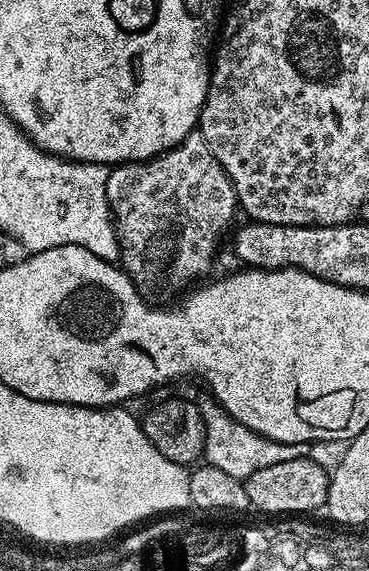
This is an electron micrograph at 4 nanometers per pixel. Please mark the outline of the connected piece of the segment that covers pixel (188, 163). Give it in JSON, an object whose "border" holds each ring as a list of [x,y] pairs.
{"border":[[[198,129],[163,155],[141,159],[138,163],[119,163],[111,166],[106,192],[110,213],[114,217],[118,232],[120,266],[123,271],[129,273],[130,280],[146,297],[174,294],[177,296],[191,285],[197,284],[203,277],[209,276],[210,266],[214,263],[214,250],[218,247],[218,238],[221,237],[222,230],[233,221],[234,211],[239,210],[238,198],[224,165],[216,161],[212,149],[208,149],[208,141],[204,141],[202,132]]]}

